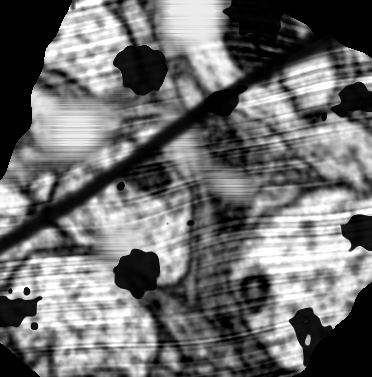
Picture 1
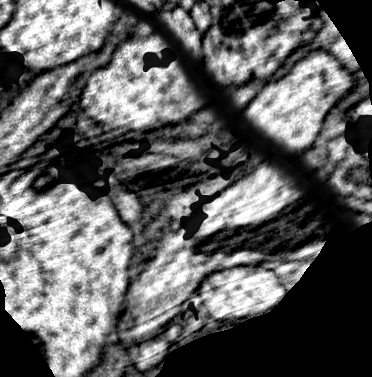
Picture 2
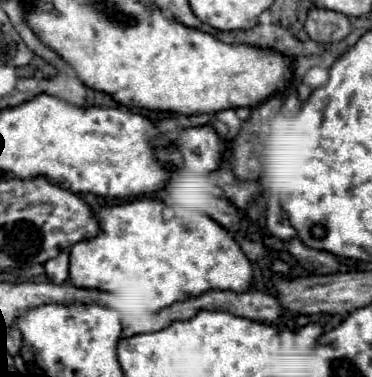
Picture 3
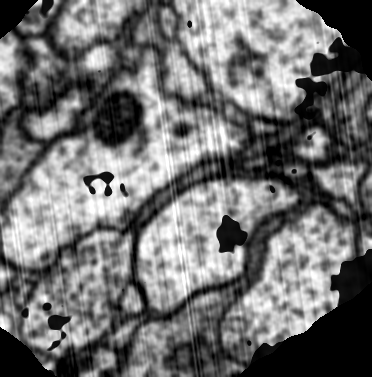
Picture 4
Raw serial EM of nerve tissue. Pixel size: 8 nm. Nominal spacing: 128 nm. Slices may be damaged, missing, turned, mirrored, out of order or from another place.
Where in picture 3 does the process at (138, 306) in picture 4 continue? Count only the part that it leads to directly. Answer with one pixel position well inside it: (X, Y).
(58, 269)

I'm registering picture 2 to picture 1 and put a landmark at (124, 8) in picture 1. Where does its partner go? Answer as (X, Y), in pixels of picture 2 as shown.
(319, 146)

